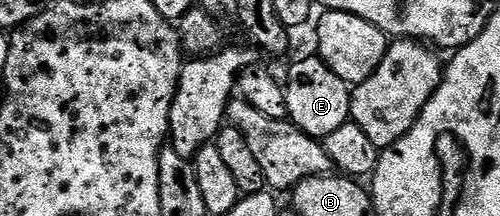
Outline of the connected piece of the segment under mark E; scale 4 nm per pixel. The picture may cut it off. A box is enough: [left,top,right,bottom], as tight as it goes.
[284,55,351,139]

